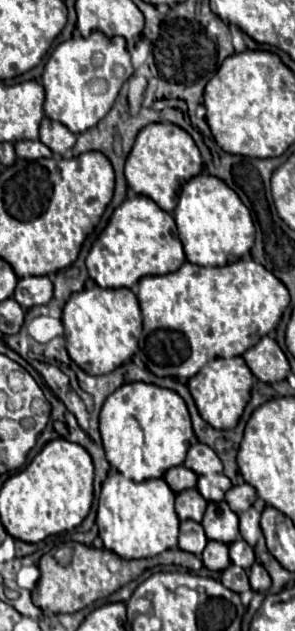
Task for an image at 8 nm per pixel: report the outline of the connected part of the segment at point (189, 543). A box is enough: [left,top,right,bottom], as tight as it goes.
[179,521,207,555]

